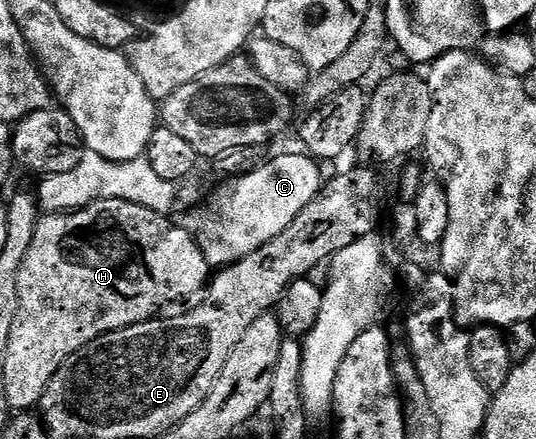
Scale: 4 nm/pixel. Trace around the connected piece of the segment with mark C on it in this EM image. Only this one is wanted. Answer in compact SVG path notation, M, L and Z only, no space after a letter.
M298 152L299 154L279 154L276 156L268 157L267 163L265 163L261 168L257 168L253 172L248 174L242 174L239 178L233 178L224 181L224 186L219 186L211 194L211 199L208 200L207 206L196 205L194 208L196 210L191 210L187 215L181 219L181 225L184 230L188 230L191 235L195 238L195 242L201 248L201 252L205 256L208 267L211 268L222 268L225 266L231 266L235 262L239 262L245 256L249 256L249 252L257 252L257 248L261 248L269 240L273 240L273 236L278 231L284 230L285 227L290 224L292 218L296 218L301 212L301 208L305 208L305 204L309 204L315 198L317 193L317 188L322 187L325 181L325 174L319 171L320 163L316 159L308 156L306 153Z

